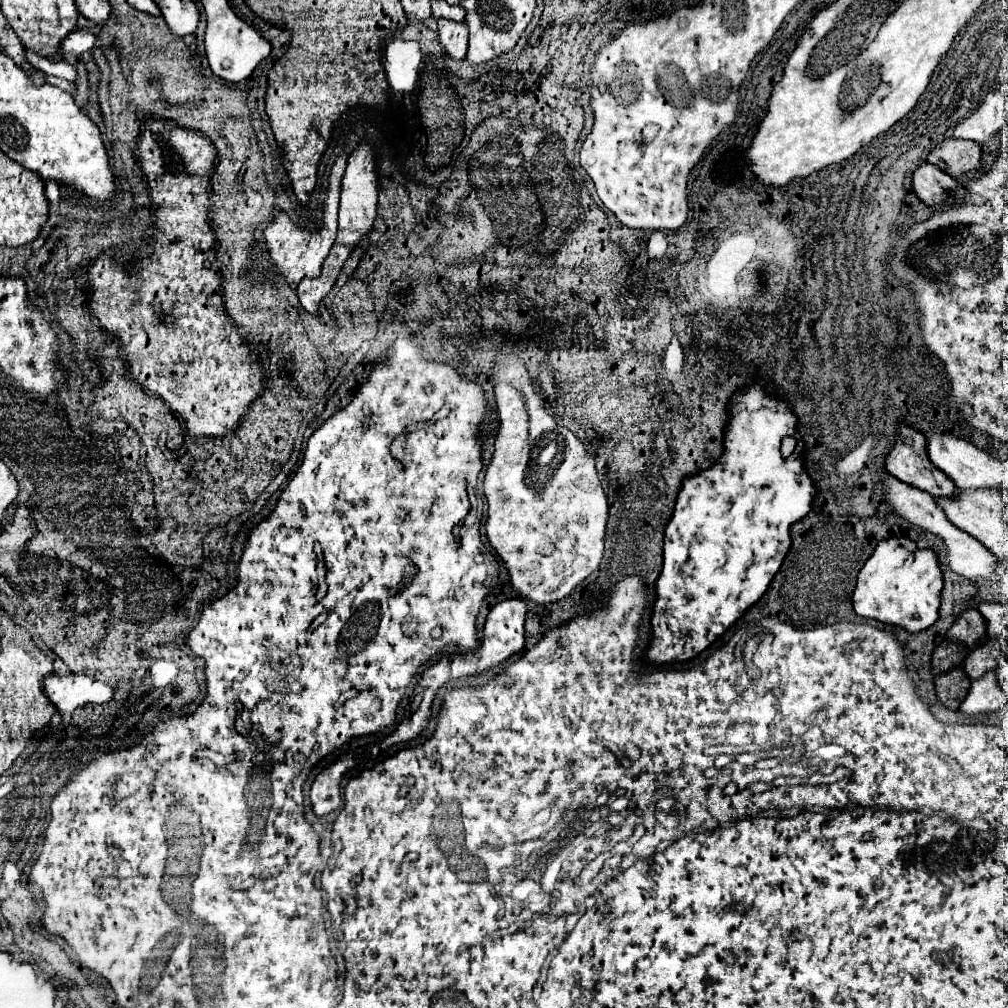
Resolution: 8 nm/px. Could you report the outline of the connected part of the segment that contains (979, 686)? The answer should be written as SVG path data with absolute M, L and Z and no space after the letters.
M988 671L980 679L972 681L972 687L966 699L962 701L960 709L964 713L978 715L978 713L988 713L988 711L998 711L1004 703L1006 703L1006 695L1000 689L998 675L996 671Z

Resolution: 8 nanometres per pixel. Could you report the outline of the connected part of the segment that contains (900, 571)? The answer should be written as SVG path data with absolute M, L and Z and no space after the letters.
M908 537L882 539L858 573L852 595L854 611L888 625L900 625L910 633L928 629L938 619L942 569L934 549L920 549Z

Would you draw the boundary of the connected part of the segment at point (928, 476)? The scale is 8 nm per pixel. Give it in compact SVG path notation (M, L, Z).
M906 425L900 427L900 435L896 439L896 445L894 449L890 451L890 455L886 457L886 469L888 473L892 473L894 477L898 477L900 481L912 485L912 487L918 487L926 493L930 493L932 497L946 497L950 499L952 495L956 497L958 495L958 487L954 485L954 481L950 481L948 475L944 475L938 467L932 465L932 461L928 459L928 451L926 451L926 437Z

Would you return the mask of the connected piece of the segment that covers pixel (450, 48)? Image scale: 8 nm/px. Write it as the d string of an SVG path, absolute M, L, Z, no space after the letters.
M438 19L438 39L444 51L454 59L464 59L468 49L468 27L466 21L452 21L452 19Z

